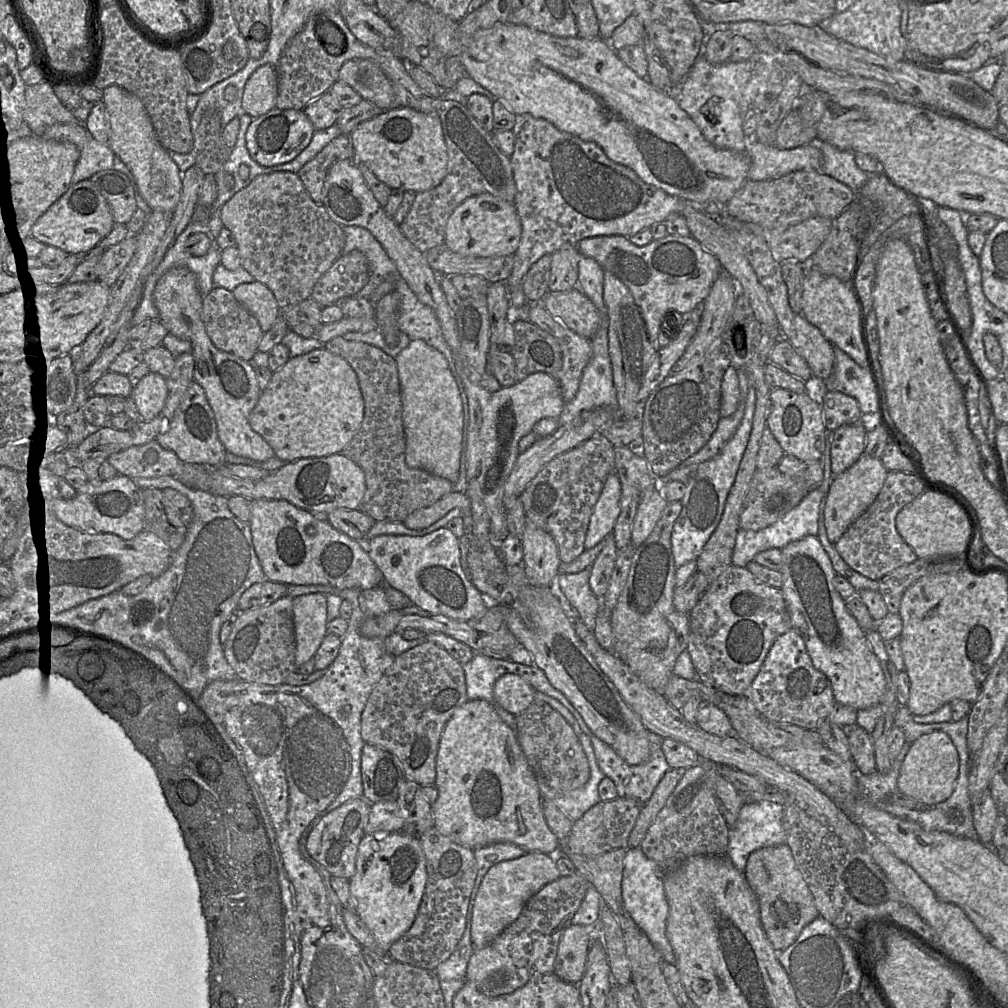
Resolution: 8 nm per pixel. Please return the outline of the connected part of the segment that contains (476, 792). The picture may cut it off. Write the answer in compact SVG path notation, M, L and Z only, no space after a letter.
M482 699L467 700L454 711L440 737L435 769L434 786L438 790L438 797L431 804L431 811L433 827L442 835L472 850L507 842L519 846L525 852L560 854L560 841L547 825L535 774L517 735L502 721L489 702Z

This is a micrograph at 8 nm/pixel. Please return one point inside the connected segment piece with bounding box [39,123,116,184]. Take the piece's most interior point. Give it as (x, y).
(95, 156)

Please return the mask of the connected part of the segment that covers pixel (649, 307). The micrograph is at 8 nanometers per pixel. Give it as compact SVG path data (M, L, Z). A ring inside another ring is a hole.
M621 235L594 236L581 239L577 244L580 254L593 258L603 268L617 276L630 291L635 304L640 310L646 325L648 338L655 343L663 316L668 311L677 311L680 314L690 313L702 306L702 302L709 294L711 286L722 273L717 258L705 250L692 236L667 235L653 240L649 244L639 247Z

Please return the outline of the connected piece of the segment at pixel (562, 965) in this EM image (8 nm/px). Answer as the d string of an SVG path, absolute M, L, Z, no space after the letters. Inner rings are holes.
M571 924L558 944L553 973L565 982L579 984L585 974L591 939L600 938L600 925Z

